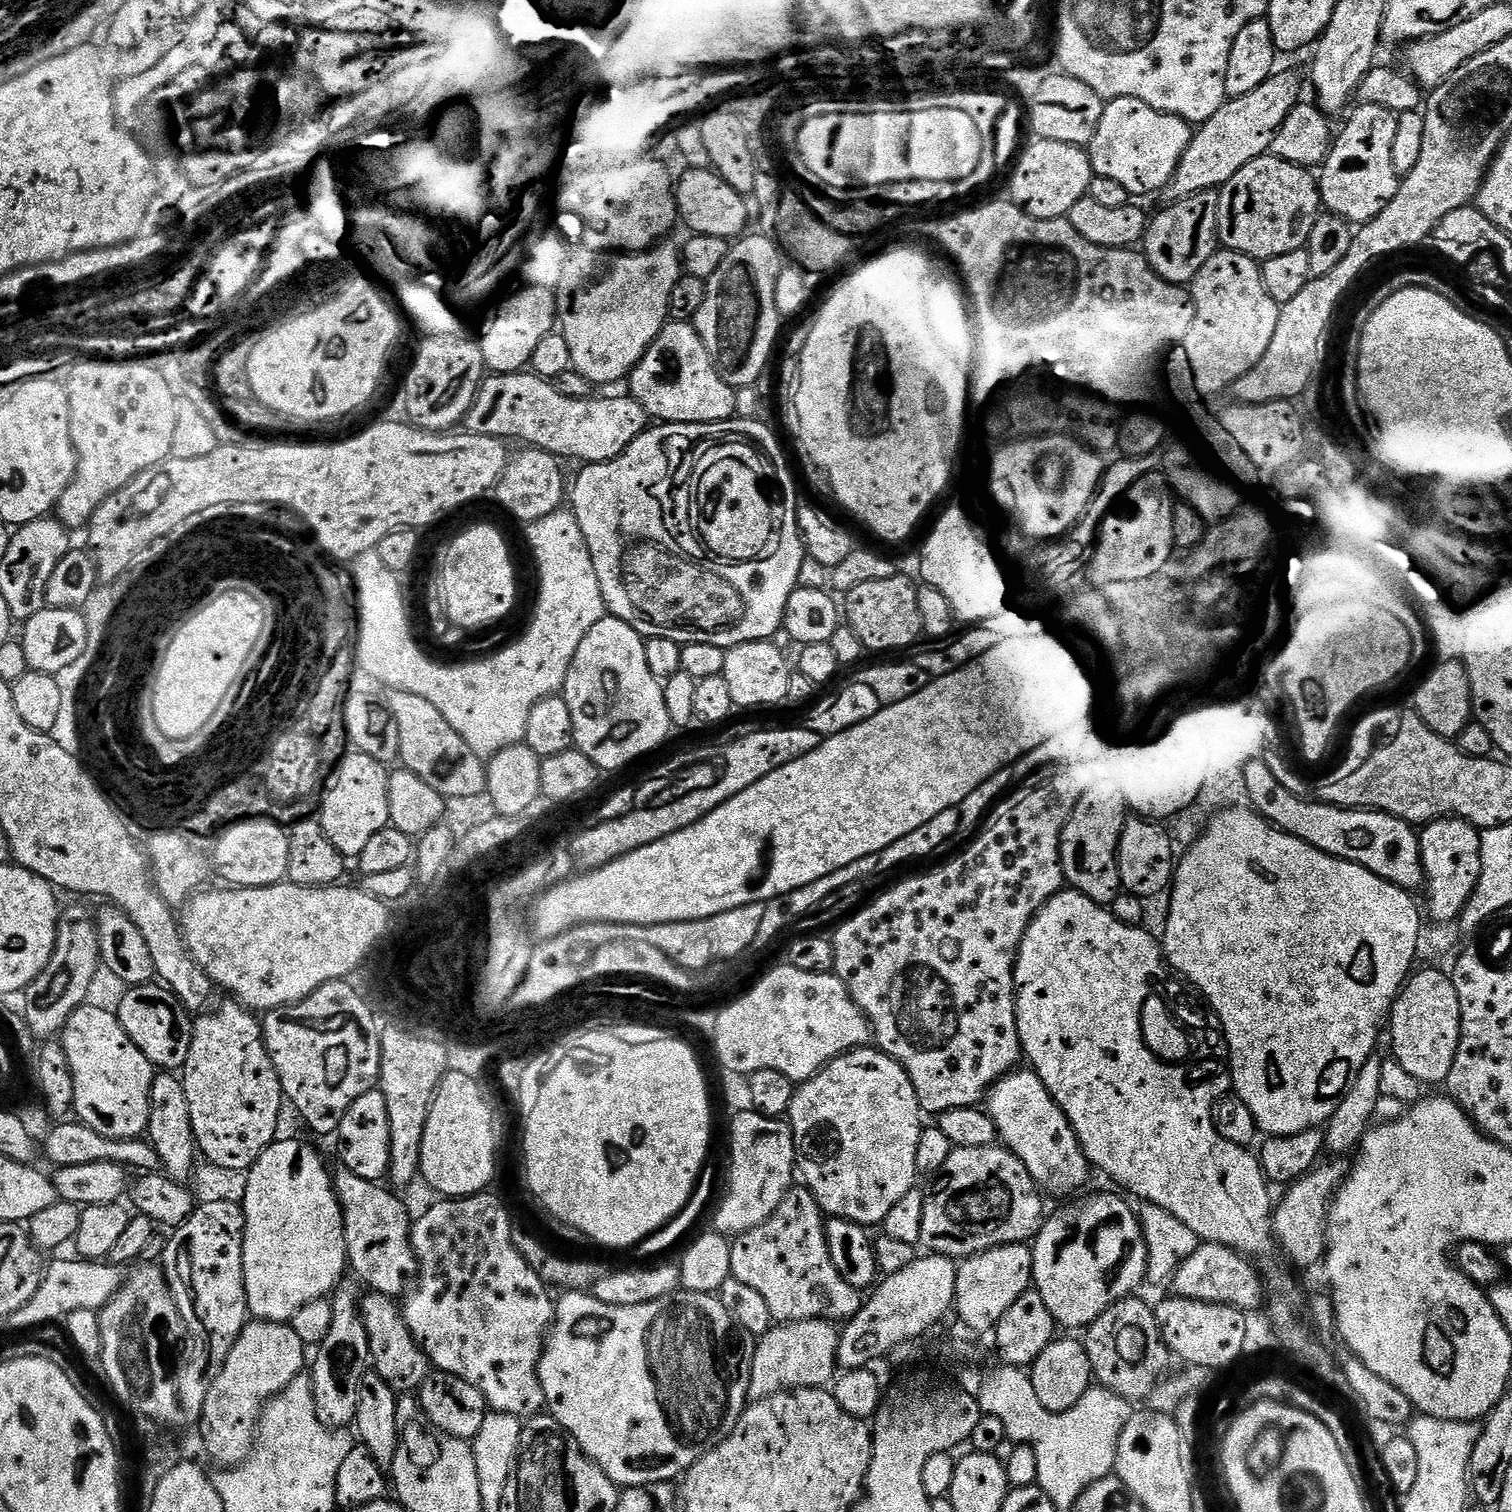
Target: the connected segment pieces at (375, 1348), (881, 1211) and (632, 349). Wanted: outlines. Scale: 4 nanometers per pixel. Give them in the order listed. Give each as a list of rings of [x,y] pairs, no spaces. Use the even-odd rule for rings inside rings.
[[[369,1291],[360,1301],[360,1313],[368,1335],[371,1367],[396,1393],[415,1393],[426,1382],[430,1365],[427,1354],[420,1349],[414,1334],[410,1334],[410,1326],[406,1326],[401,1305],[393,1297]]]
[[[861,1046],[834,1058],[817,1076],[797,1087],[788,1107],[786,1123],[792,1128],[796,1147],[796,1170],[803,1187],[812,1192],[821,1213],[861,1226],[883,1225],[886,1214],[916,1187],[918,1138],[922,1113],[914,1082],[894,1058],[876,1046]]]
[[[669,242],[653,250],[637,254],[616,254],[609,264],[600,268],[601,257],[596,254],[577,255],[568,263],[566,274],[556,292],[556,314],[559,331],[570,346],[571,371],[581,375],[593,386],[616,384],[625,379],[646,354],[654,338],[662,331],[668,317],[668,303],[674,286],[682,277],[682,252]]]

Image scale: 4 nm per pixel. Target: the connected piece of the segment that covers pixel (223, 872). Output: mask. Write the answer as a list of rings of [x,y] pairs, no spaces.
[[[263,818],[241,820],[227,825],[216,838],[216,849],[213,850],[212,856],[210,855],[210,860],[214,865],[215,875],[217,872],[224,879],[221,881],[225,885],[237,888],[261,888],[279,884],[287,877],[290,842],[288,832],[276,821]]]

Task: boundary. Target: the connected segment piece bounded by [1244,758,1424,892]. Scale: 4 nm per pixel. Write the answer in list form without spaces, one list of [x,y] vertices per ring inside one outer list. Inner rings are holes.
[[[1265,759],[1248,762],[1244,771],[1246,778],[1246,790],[1249,807],[1257,815],[1267,820],[1273,827],[1287,833],[1289,836],[1298,837],[1300,841],[1322,850],[1323,853],[1338,857],[1340,860],[1354,862],[1371,873],[1378,874],[1382,879],[1398,886],[1404,891],[1417,891],[1416,888],[1423,887],[1424,868],[1421,866],[1421,850],[1419,833],[1413,825],[1402,819],[1394,818],[1385,812],[1374,812],[1369,809],[1344,809],[1334,807],[1323,802],[1306,802],[1307,799],[1291,794],[1276,780],[1272,771],[1266,764]]]

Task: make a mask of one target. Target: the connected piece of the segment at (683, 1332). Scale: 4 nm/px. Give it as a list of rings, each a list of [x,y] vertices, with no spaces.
[[[677,1290],[654,1302],[638,1306],[610,1306],[588,1292],[564,1292],[554,1304],[554,1323],[545,1339],[544,1352],[540,1356],[540,1381],[544,1391],[547,1411],[567,1430],[577,1446],[596,1463],[621,1489],[662,1484],[683,1477],[684,1473],[698,1463],[710,1450],[714,1450],[734,1430],[749,1403],[750,1366],[754,1362],[756,1349],[754,1337],[742,1332],[738,1322],[730,1318],[730,1310],[722,1306],[715,1295],[694,1294]]]

